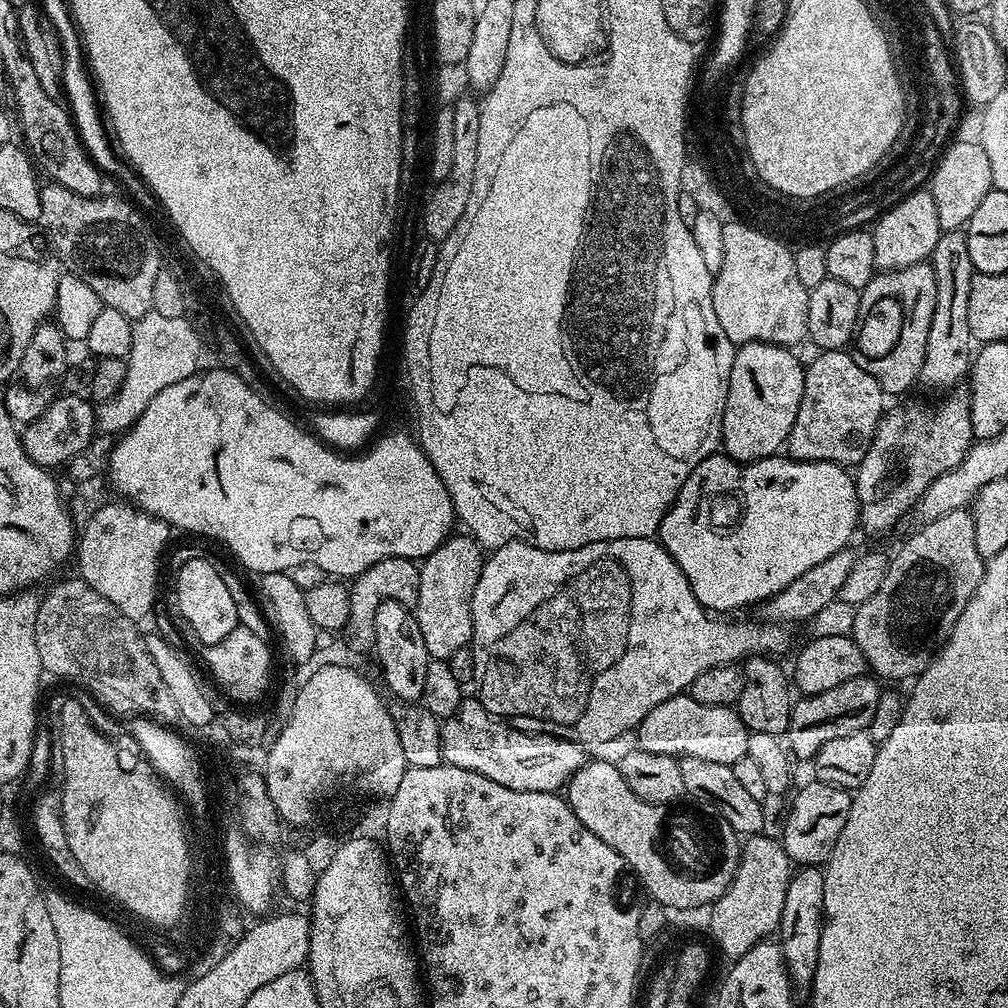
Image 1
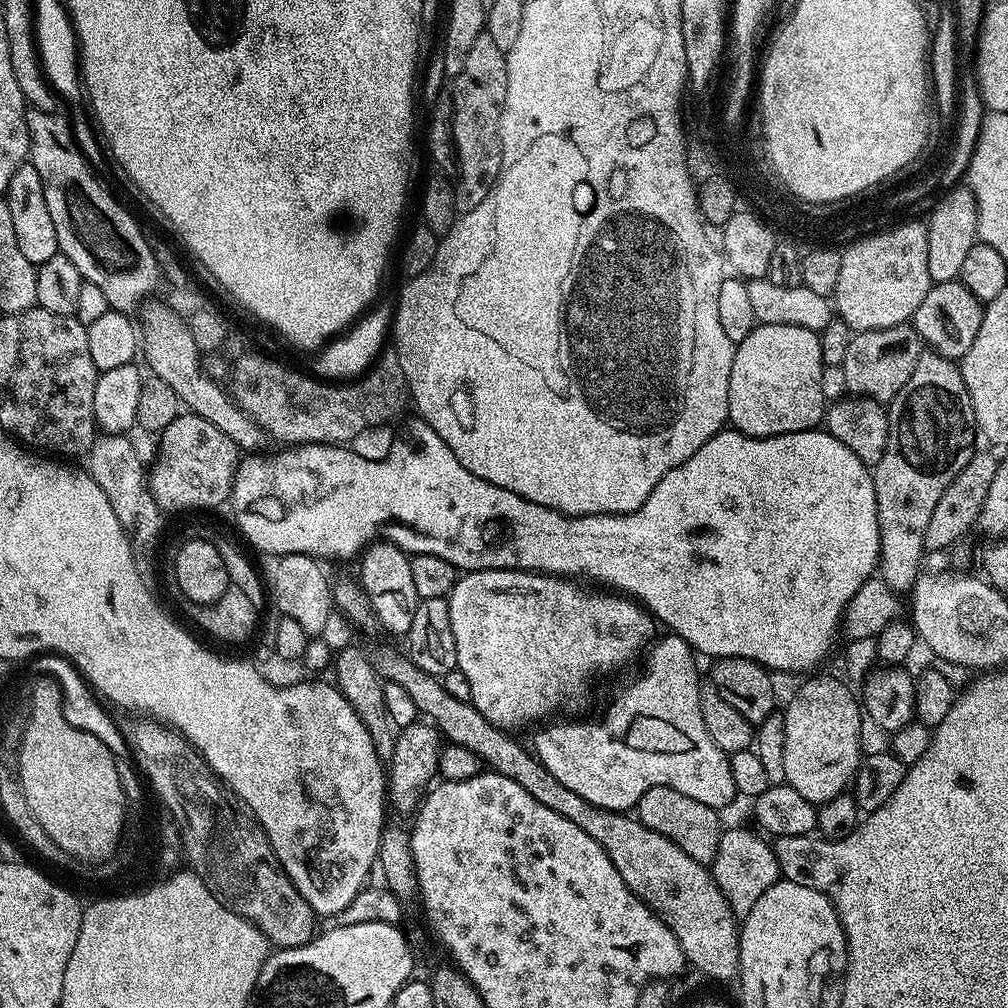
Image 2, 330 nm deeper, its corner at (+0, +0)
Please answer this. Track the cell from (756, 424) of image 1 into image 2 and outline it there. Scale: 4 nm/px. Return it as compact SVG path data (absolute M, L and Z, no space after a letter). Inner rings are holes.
M757 323L756 327L750 330L750 334L746 334L746 338L742 338L742 342L735 345L736 353L734 354L734 362L730 366L730 390L728 391L728 418L731 427L737 433L745 436L787 436L791 437L798 432L810 432L817 427L816 424L825 419L826 403L824 404L824 372L826 373L826 365L822 358L822 346L820 345L819 335L810 330L806 330L802 326L778 326L777 324L761 324Z

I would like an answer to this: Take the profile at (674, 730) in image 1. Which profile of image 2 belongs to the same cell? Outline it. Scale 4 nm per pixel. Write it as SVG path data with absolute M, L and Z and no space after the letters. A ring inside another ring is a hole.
M664 634L647 649L648 661L644 664L644 673L629 688L620 688L612 705L604 712L601 720L574 720L578 718L560 718L557 724L548 724L536 732L530 743L531 751L537 760L567 786L574 794L602 806L606 810L628 812L639 805L642 794L654 786L670 786L678 794L687 794L697 802L706 802L706 806L717 810L737 799L734 778L730 775L729 753L714 746L714 738L706 731L706 722L702 722L700 690L702 679L696 669L697 657L692 647L680 636Z

